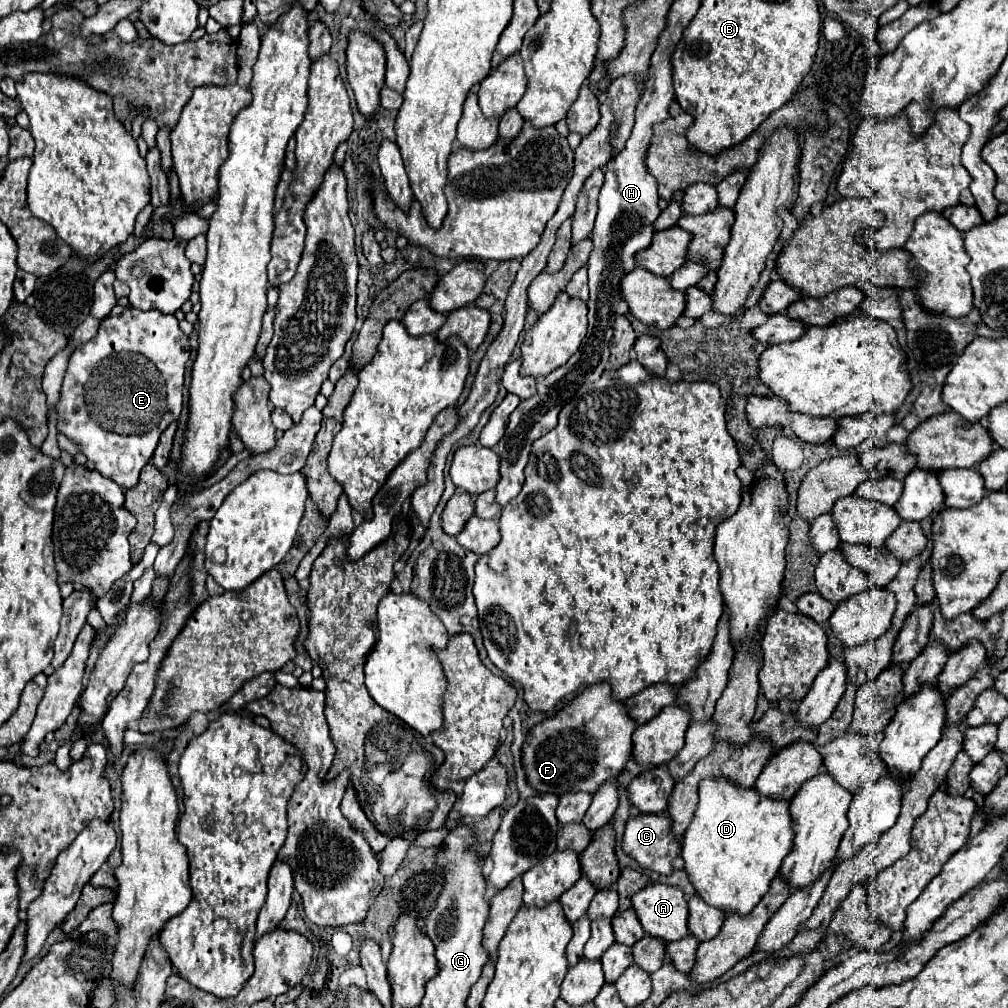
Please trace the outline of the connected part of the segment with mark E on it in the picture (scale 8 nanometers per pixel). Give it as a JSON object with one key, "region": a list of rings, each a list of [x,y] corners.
{"region":[[[128,307],[122,315],[110,315],[100,323],[96,337],[92,337],[70,355],[62,383],[62,397],[56,407],[58,433],[74,441],[80,453],[86,455],[86,459],[100,475],[114,479],[114,483],[118,483],[124,491],[136,487],[140,469],[150,461],[162,431],[180,417],[188,359],[188,335],[180,331],[178,319],[174,315],[164,315],[156,309],[140,311],[134,307]]]}

